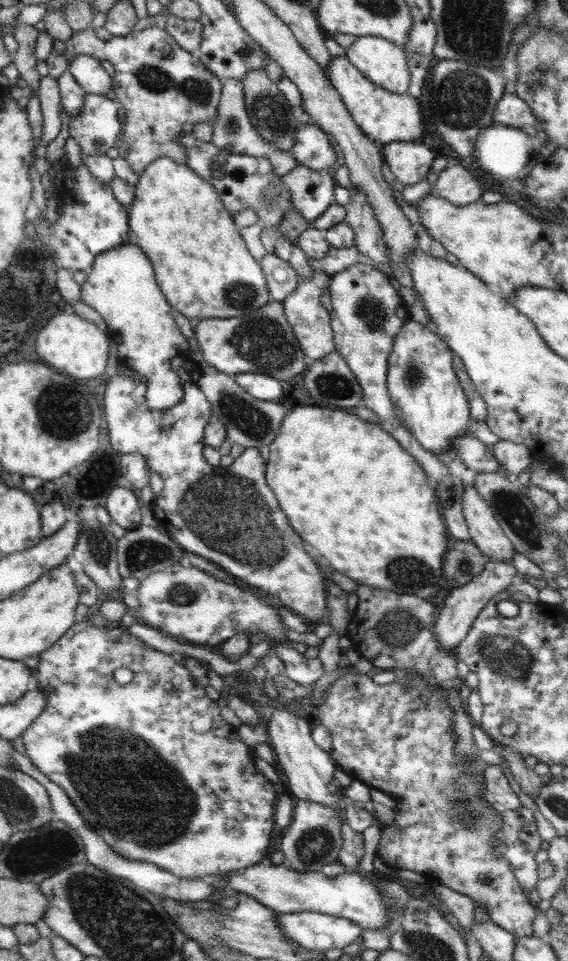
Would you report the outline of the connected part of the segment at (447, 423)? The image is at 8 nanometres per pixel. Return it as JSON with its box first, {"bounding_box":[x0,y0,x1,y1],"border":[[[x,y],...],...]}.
{"bounding_box":[387,319,471,454],"border":[[[410,319],[394,336],[387,358],[387,389],[394,414],[400,424],[432,454],[453,450],[453,440],[466,435],[471,424],[469,400],[453,369],[454,355],[436,333]]]}

